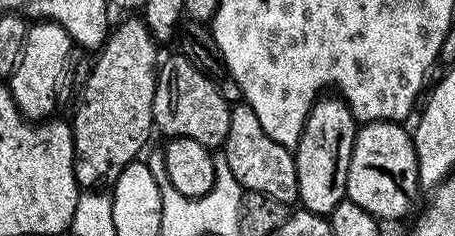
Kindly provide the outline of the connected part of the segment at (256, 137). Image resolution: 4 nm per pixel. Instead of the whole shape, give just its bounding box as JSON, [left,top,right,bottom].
[224,103,298,207]

